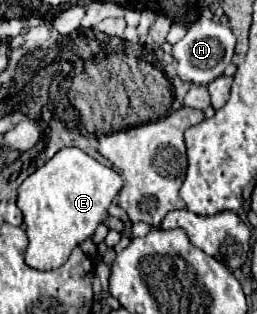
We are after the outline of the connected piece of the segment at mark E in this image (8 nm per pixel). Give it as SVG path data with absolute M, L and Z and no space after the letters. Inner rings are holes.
M61 148L18 188L17 206L23 212L25 232L29 236L25 262L35 270L55 270L63 266L71 250L91 238L95 228L107 218L107 208L111 216L121 218L131 230L132 222L127 220L127 214L117 204L111 204L121 186L123 178L113 168L97 162L79 148Z

